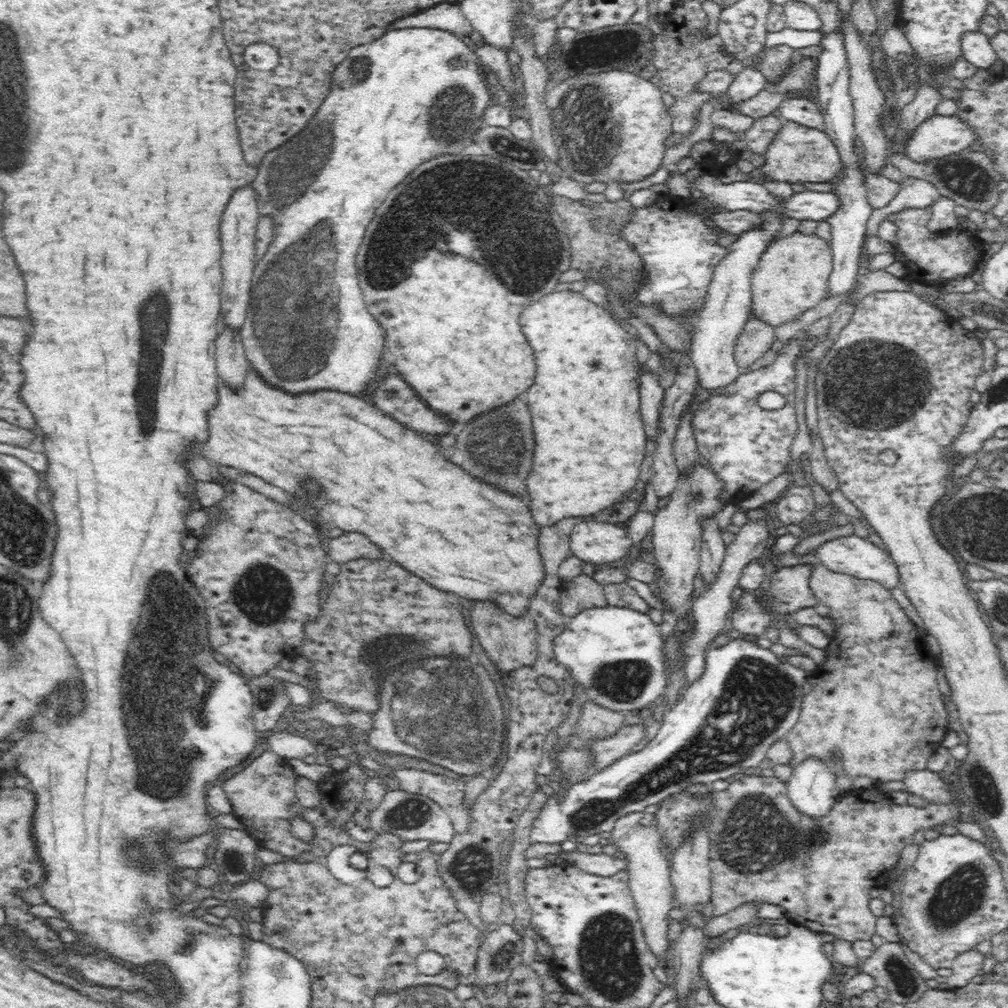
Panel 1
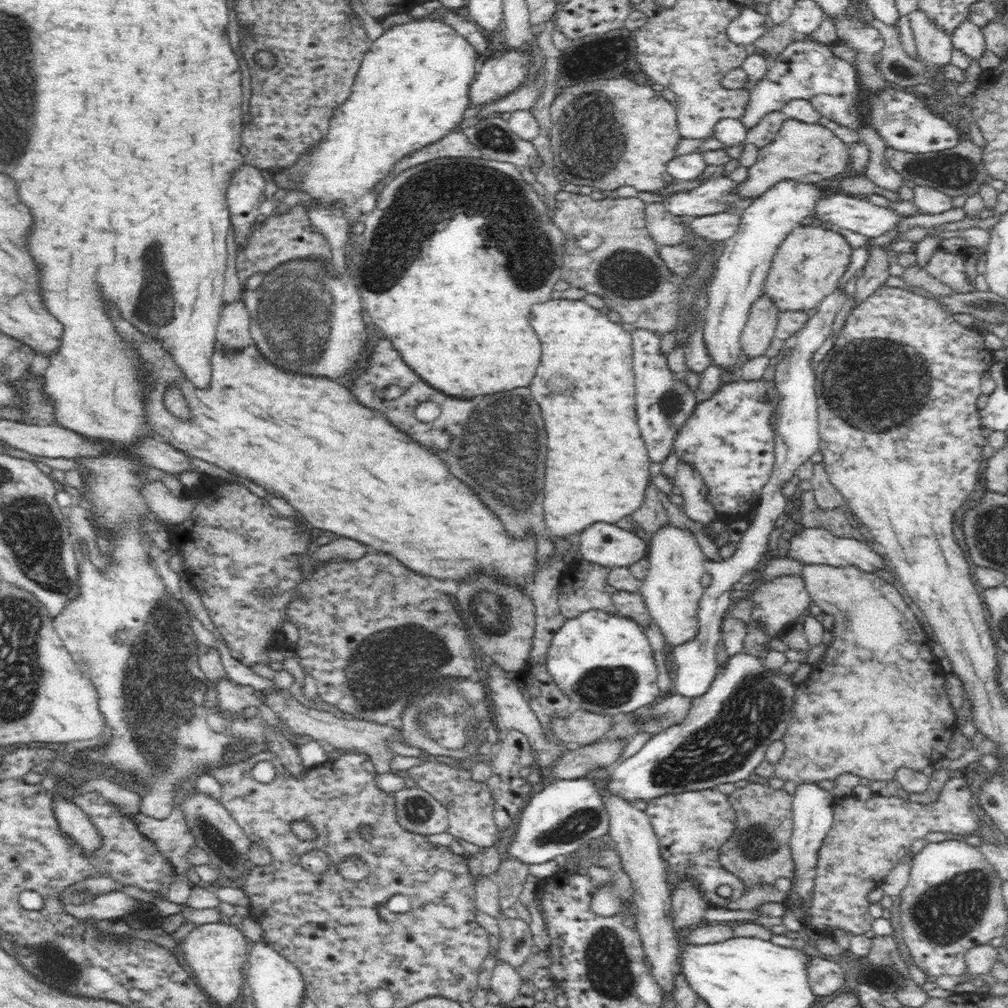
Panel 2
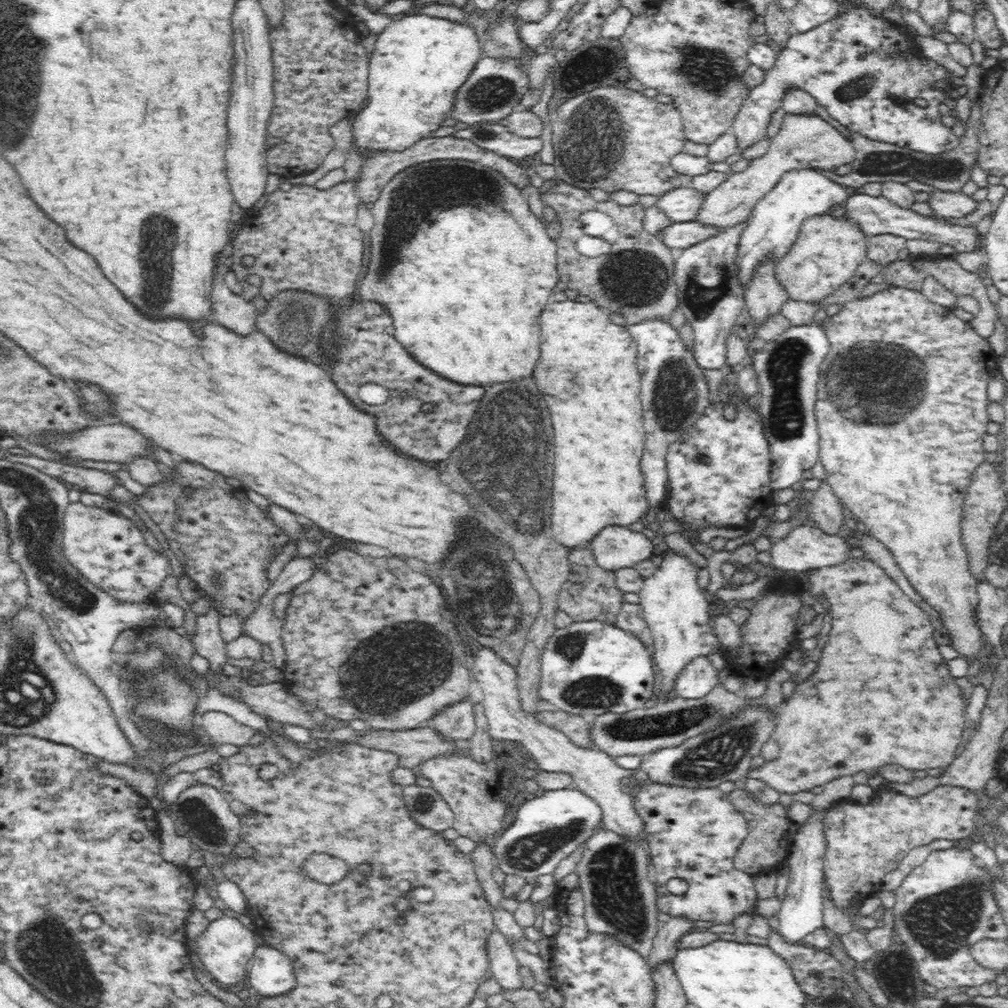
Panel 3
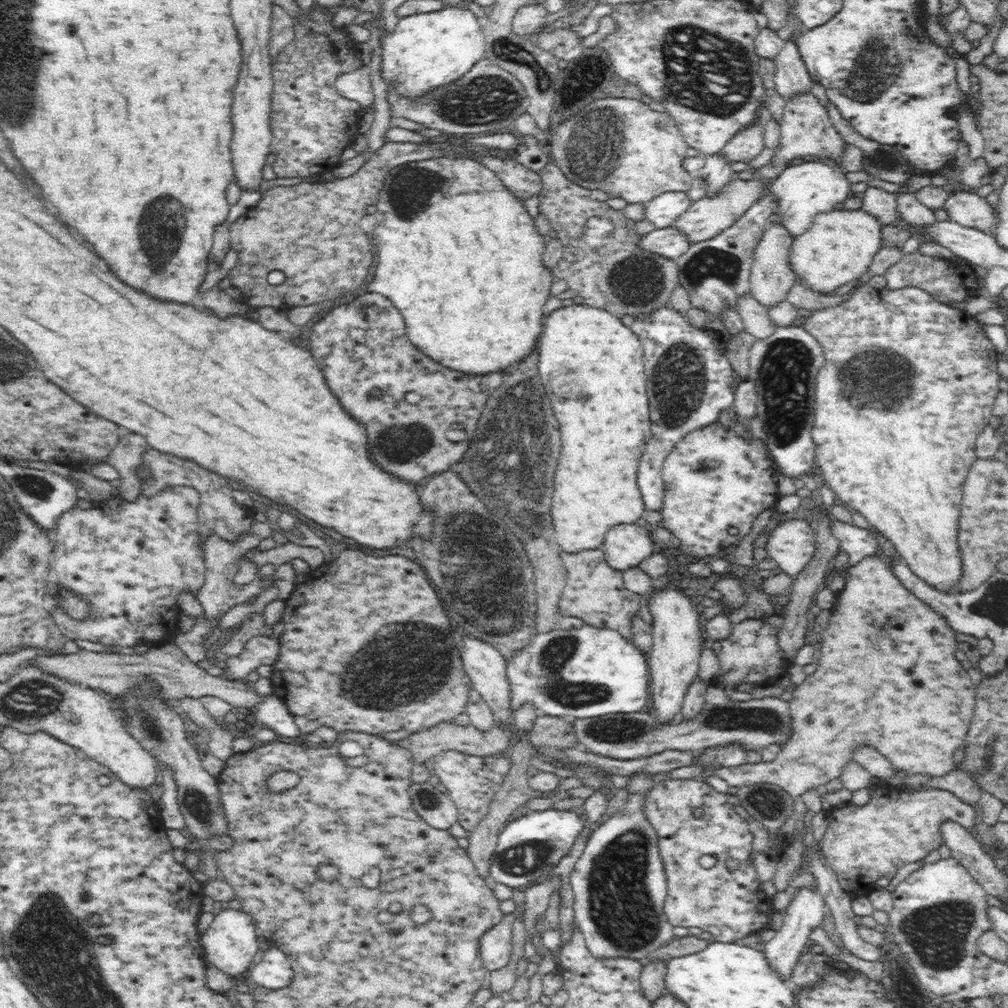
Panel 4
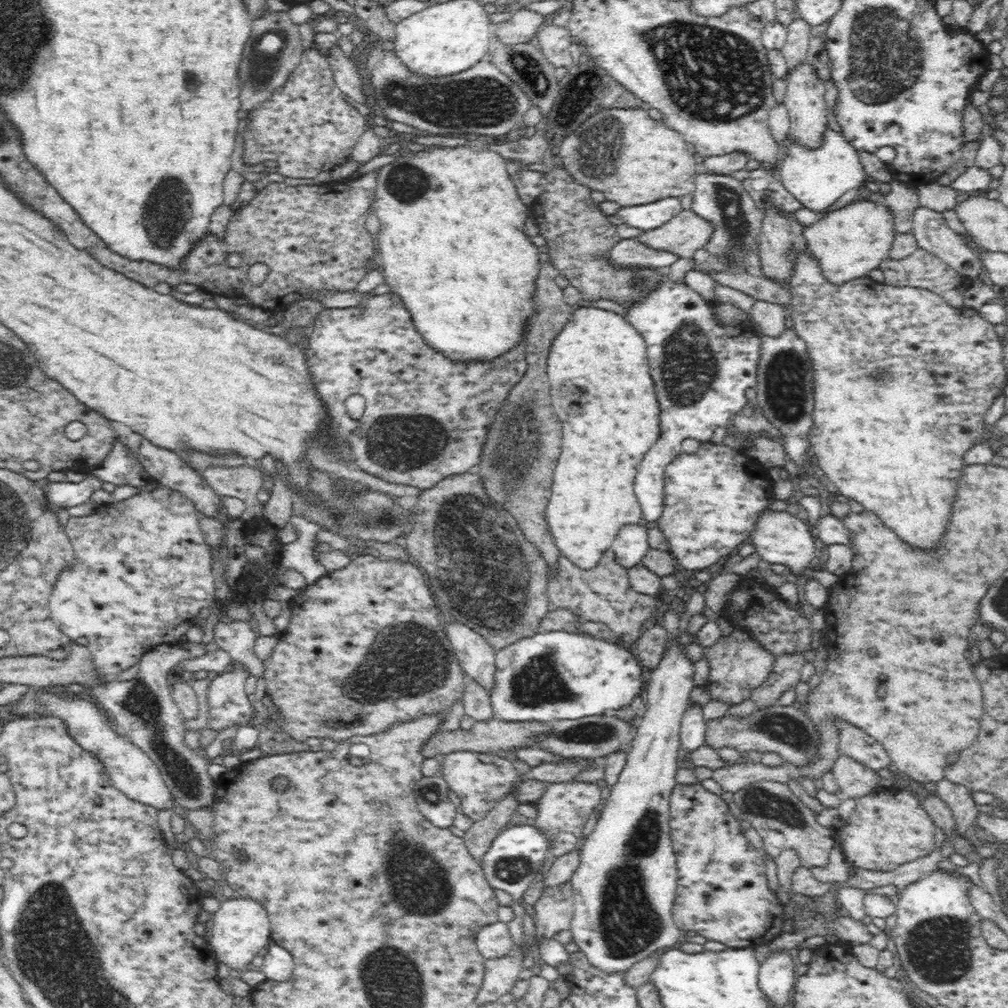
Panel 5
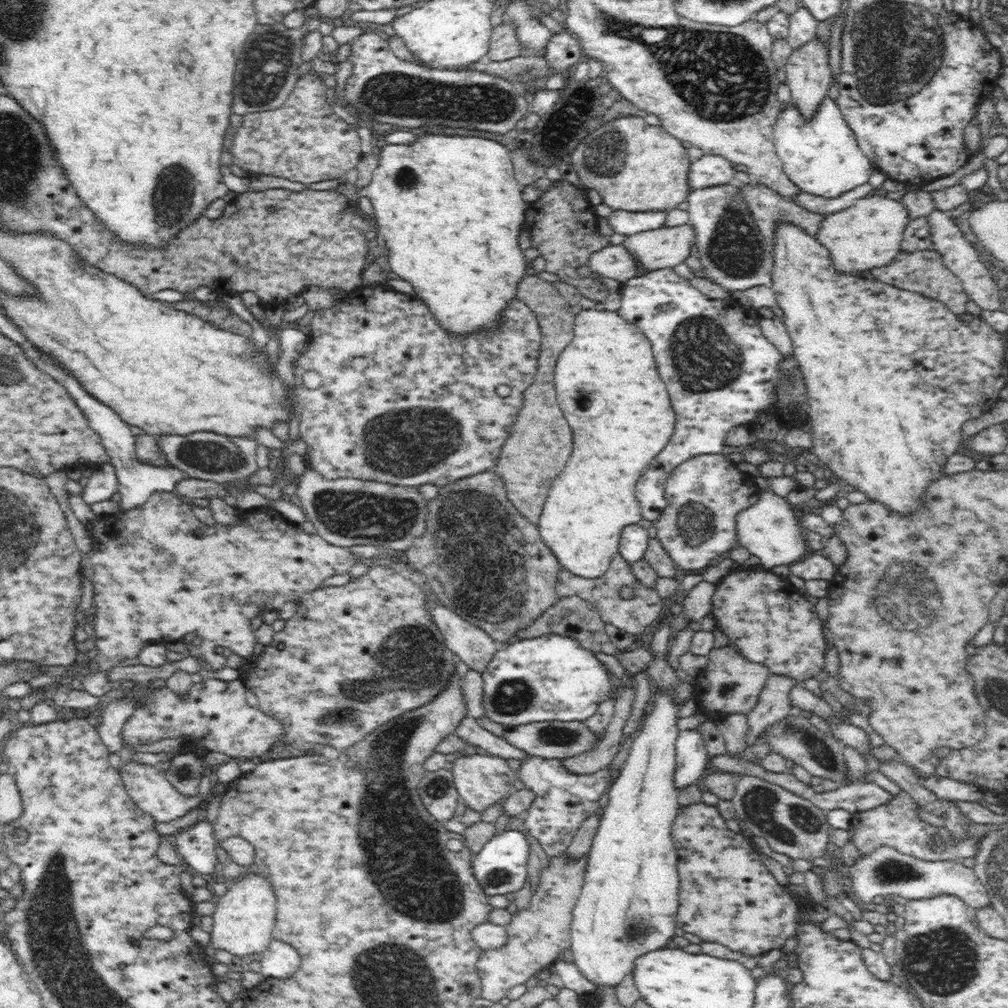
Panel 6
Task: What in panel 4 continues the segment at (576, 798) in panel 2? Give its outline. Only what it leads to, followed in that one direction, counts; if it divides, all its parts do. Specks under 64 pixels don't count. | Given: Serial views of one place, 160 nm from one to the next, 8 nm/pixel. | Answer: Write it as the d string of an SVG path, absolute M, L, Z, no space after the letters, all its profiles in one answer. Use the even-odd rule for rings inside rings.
M550 807L542 811L529 811L518 820L505 825L497 837L496 850L490 862L491 883L500 882L514 889L543 880L570 851L585 823L586 816L582 813Z

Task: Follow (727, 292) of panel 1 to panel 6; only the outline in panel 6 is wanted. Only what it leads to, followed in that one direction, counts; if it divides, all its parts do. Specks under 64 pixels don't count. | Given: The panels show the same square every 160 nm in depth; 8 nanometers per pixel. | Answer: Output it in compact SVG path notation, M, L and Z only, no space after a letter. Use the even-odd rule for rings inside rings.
M826 96L816 114L807 120L793 102L781 108L773 126L772 141L788 178L802 191L822 198L836 198L868 183L877 168L858 146L853 130L840 112L838 101Z

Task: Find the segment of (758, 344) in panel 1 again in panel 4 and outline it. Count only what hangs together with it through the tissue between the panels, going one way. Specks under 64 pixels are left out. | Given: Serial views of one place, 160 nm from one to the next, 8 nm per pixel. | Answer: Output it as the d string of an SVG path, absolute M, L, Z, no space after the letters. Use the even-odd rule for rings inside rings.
M769 223L766 230L756 245L750 278L750 295L758 300L760 305L770 308L777 306L780 302L787 300L788 292L798 282L796 273L789 265L789 252L794 240L781 224Z

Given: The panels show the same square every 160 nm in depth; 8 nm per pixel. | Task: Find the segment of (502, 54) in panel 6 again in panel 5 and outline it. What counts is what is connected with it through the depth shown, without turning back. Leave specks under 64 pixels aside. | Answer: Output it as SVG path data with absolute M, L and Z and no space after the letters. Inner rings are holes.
M521 8L511 12L507 21L494 25L492 34L496 35L504 45L532 42L542 24L544 24L543 14Z

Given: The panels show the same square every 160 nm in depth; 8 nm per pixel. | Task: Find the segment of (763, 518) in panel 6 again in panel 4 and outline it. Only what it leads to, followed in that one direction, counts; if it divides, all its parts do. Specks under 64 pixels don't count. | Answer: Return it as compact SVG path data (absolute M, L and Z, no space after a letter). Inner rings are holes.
M802 519L784 521L770 531L765 549L778 564L778 571L795 578L816 552L814 528Z

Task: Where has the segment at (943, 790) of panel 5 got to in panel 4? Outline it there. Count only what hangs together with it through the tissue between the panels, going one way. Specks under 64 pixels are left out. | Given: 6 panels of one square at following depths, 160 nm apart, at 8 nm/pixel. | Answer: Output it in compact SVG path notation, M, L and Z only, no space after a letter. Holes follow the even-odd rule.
M953 769L945 776L934 776L927 782L928 789L948 790L961 802L976 806L981 798L981 788L973 778L973 774L966 770Z

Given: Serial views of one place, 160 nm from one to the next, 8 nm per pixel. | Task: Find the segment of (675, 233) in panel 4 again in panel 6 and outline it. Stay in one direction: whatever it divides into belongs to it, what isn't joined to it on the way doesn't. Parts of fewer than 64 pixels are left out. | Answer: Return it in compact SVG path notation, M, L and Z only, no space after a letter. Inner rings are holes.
M608 245L589 256L587 264L591 273L598 273L606 278L625 282L635 277L645 275L642 269L638 269L636 259L632 253L624 248L624 245Z

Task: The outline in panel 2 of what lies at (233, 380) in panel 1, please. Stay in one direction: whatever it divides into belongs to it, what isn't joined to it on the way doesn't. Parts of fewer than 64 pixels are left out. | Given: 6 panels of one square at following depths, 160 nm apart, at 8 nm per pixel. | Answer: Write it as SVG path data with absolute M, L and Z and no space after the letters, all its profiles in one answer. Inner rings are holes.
M245 303L224 304L217 326L217 344L224 350L242 350L254 344L249 331L250 313Z

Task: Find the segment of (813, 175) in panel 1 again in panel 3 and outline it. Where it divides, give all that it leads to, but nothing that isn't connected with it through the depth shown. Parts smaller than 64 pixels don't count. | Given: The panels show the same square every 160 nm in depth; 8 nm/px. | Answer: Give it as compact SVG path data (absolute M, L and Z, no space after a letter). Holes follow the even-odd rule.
M787 113L778 134L771 138L767 153L754 159L744 171L730 173L720 186L705 195L694 220L718 229L736 226L745 222L756 202L768 194L787 172L807 168L831 174L854 159L855 150L849 139L821 117L816 114Z

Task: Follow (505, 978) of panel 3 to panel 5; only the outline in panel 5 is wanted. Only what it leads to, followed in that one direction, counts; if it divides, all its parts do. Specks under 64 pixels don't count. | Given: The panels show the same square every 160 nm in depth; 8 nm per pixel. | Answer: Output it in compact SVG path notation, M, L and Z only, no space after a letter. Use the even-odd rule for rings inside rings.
M500 921L483 926L476 932L476 946L485 959L506 956L515 949L508 925Z

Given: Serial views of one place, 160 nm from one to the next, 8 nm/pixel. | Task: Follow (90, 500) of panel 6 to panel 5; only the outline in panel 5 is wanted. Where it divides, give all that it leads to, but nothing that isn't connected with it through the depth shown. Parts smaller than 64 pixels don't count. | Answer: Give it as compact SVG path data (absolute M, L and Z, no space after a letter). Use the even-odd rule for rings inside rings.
M86 474L86 478L78 483L48 481L43 486L47 510L58 512L62 508L68 509L70 506L78 506L90 501L92 492L100 489L102 483L103 480L90 474Z

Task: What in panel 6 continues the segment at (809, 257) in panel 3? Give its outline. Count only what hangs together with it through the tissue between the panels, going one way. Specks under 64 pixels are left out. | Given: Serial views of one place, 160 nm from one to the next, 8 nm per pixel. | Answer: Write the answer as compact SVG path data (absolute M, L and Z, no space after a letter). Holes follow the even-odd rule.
M877 192L856 199L844 210L829 214L821 222L814 237L829 250L838 273L854 275L888 264L901 250L903 234L910 221L907 208L900 202Z

